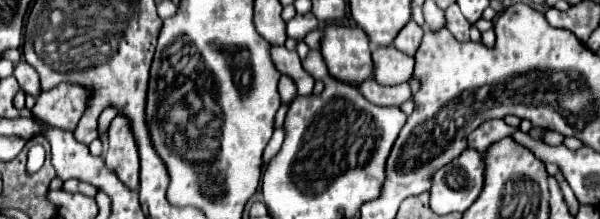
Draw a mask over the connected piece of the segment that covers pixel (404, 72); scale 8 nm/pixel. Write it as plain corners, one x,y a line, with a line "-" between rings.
380,46
372,52
374,80
382,86
396,86
412,80
414,58
394,46

